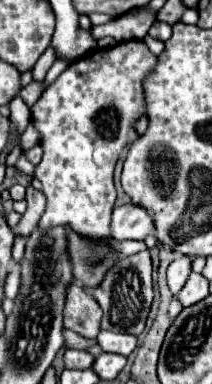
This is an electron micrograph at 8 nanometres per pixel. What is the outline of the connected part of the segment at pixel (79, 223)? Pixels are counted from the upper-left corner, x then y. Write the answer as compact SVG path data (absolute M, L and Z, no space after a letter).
M126 40L112 48L100 48L88 52L80 60L74 60L40 96L40 100L32 106L32 124L40 134L40 146L44 150L42 162L36 166L36 178L42 182L42 192L46 194L46 210L36 228L54 228L54 226L70 226L82 236L90 240L110 240L112 247L124 256L148 250L142 241L117 241L111 237L110 216L114 210L116 188L114 188L114 166L124 148L130 148L134 140L138 140L138 132L134 128L136 120L146 114L144 88L142 80L150 72L154 72L154 64L158 64L158 56L148 50L142 40Z

